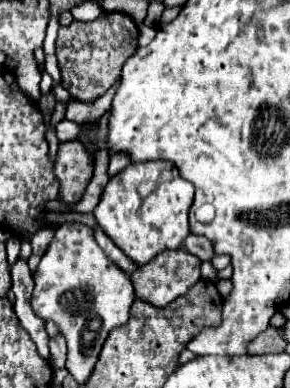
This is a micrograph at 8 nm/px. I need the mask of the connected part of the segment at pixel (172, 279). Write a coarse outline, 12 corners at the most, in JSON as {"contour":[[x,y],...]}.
{"contour":[[167,250],[133,274],[135,296],[157,308],[201,280],[201,260]]}

